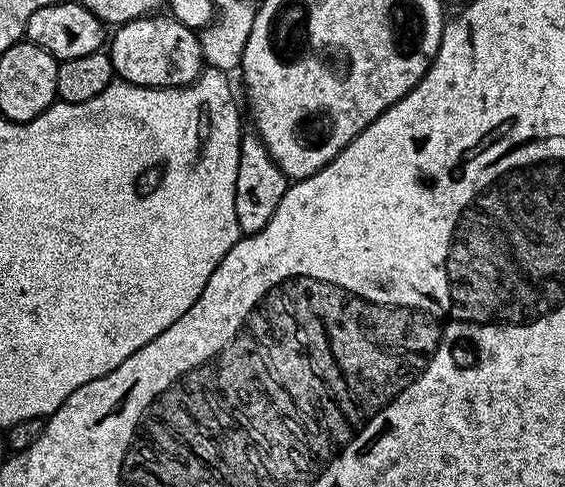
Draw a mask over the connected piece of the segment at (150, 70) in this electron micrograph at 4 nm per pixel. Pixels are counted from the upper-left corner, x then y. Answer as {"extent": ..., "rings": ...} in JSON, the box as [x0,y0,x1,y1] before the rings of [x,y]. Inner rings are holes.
{"extent":[109,16,205,86],"rings":[[[148,16],[126,22],[109,38],[116,75],[138,86],[188,86],[205,69],[199,35],[170,16]]]}

